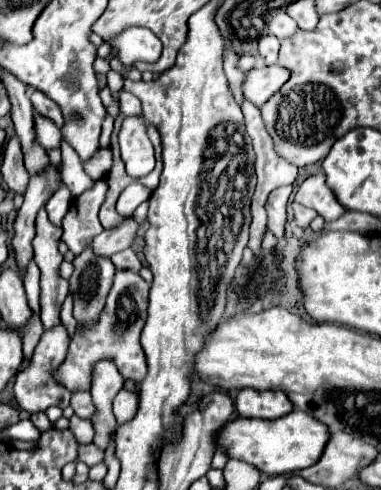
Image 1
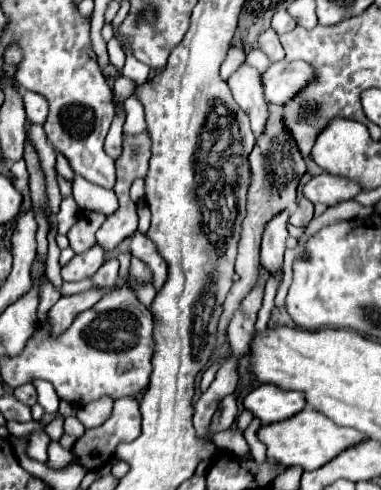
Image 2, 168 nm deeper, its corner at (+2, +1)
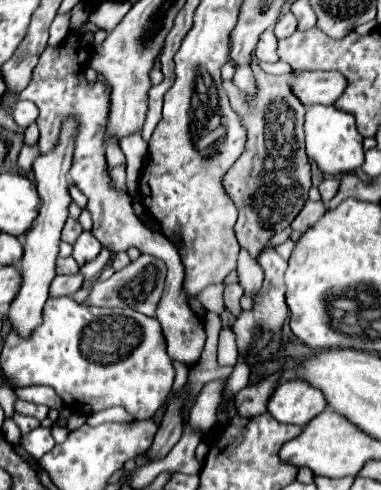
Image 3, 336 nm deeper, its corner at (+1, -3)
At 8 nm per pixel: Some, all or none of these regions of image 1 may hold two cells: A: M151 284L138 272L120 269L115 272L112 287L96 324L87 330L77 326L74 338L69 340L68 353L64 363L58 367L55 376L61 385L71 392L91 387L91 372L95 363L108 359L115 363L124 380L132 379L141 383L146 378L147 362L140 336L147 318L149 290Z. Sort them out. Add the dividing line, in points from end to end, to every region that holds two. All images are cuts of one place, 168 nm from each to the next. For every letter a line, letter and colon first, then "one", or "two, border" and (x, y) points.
A: one

